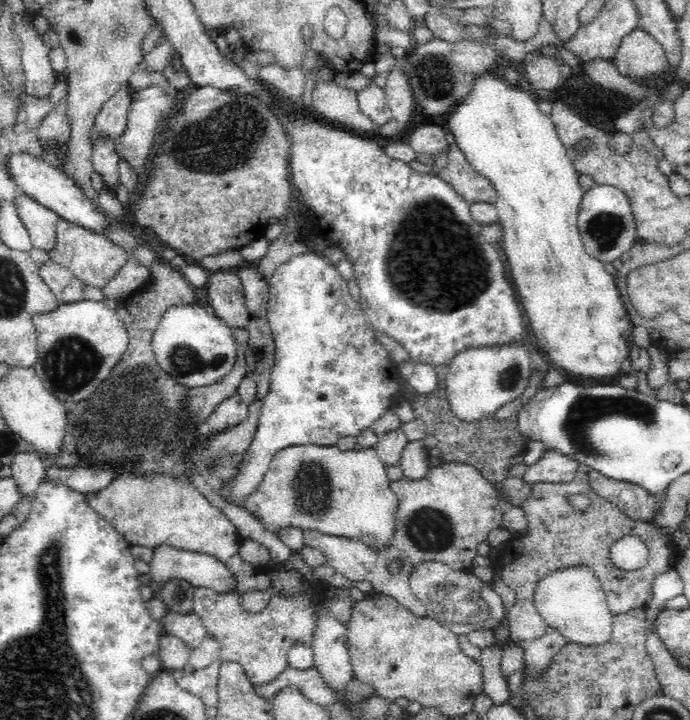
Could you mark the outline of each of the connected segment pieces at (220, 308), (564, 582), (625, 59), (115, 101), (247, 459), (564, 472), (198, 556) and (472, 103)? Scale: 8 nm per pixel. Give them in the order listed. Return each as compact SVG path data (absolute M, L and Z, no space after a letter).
M212 272L206 286L206 304L232 330L248 328L250 312L246 310L246 294L242 278L230 272Z
M572 566L552 570L538 580L538 586L534 588L534 606L544 622L558 630L568 644L602 646L612 638L614 632L614 614L610 614L606 596L608 594L602 582L596 578L590 566Z
M640 28L622 38L614 64L622 76L634 78L638 82L660 78L664 72L668 72L666 50L654 40L650 32Z
M122 86L96 114L94 126L90 128L90 144L92 148L100 142L110 138L114 144L116 140L124 134L128 126L128 106L132 102L134 88L132 86Z
M304 252L304 254L294 256L294 258L290 258L288 262L284 262L284 264L276 270L276 274L268 280L268 286L270 286L270 288L268 288L268 294L270 294L270 298L268 298L268 322L270 322L270 328L272 328L272 340L274 340L274 344L276 344L276 360L274 360L274 368L272 368L270 392L268 392L268 396L262 400L262 414L260 414L258 432L256 432L256 438L254 438L252 446L244 452L244 460L242 460L242 464L240 464L240 468L238 468L240 474L234 478L232 484L228 484L228 486L222 486L222 484L220 484L220 486L216 488L218 496L222 496L228 504L234 504L234 506L240 506L240 508L242 508L242 504L248 500L248 496L256 494L256 490L258 490L260 484L264 482L266 470L270 468L274 456L276 456L280 450L286 450L288 446L336 446L336 442L338 442L340 438L344 438L344 436L354 436L354 438L356 438L358 434L362 434L364 430L368 430L370 426L374 426L374 422L378 422L378 418L382 418L382 416L388 412L388 408L392 408L392 398L394 398L394 394L398 392L396 384L394 384L394 386L384 386L384 384L388 382L386 378L392 376L392 370L396 370L398 364L392 362L392 354L388 354L388 350L384 348L384 344L380 344L378 334L376 334L378 330L376 330L376 328L372 326L372 322L368 320L368 316L366 316L366 312L362 310L360 302L352 298L352 294L350 294L350 282L346 282L346 280L340 276L338 264L328 262L328 260L326 260L322 254L318 254L318 252Z
M544 450L540 460L526 470L522 482L526 486L534 486L540 482L554 482L554 484L566 482L568 484L568 482L574 482L578 474L578 466L580 462L566 454L560 454L556 450Z
M168 544L156 546L152 548L152 562L150 562L150 574L152 574L152 582L154 586L160 586L164 582L168 582L170 578L184 578L186 582L190 582L196 588L210 588L214 592L230 592L236 588L236 576L232 574L232 570L228 570L228 564L220 562L214 556L202 554L202 552L192 552L192 550L178 550L172 548Z
M488 70L476 74L468 94L450 112L448 128L456 136L456 144L472 168L498 190L498 224L504 230L498 246L504 250L504 258L508 260L510 278L518 302L522 302L528 326L532 334L536 334L536 344L546 352L546 358L568 376L610 378L620 374L620 364L630 358L630 350L634 348L630 334L632 320L614 282L614 274L604 270L604 262L586 254L578 232L578 214L584 198L584 192L578 186L580 174L572 166L566 146L554 130L552 118L544 116L534 100L536 96L506 84Z

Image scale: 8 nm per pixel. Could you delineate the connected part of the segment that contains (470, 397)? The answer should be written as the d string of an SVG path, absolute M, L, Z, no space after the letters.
M480 346L480 348L466 348L460 354L454 356L454 362L448 366L446 374L446 392L448 402L454 410L454 414L464 422L478 422L486 416L494 416L498 408L502 408L506 402L514 402L524 396L524 392L530 386L530 378L536 370L532 370L532 356L528 346Z

